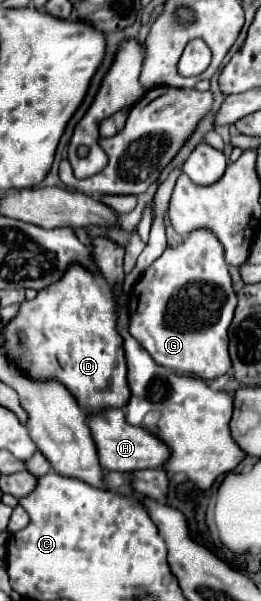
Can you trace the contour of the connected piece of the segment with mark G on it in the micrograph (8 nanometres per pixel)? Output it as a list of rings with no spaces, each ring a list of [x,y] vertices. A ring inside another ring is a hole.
[[[196,229],[184,243],[166,249],[130,293],[130,335],[150,357],[176,373],[212,381],[232,367],[228,355],[228,327],[236,309],[236,293],[224,261],[224,247],[210,229]]]

